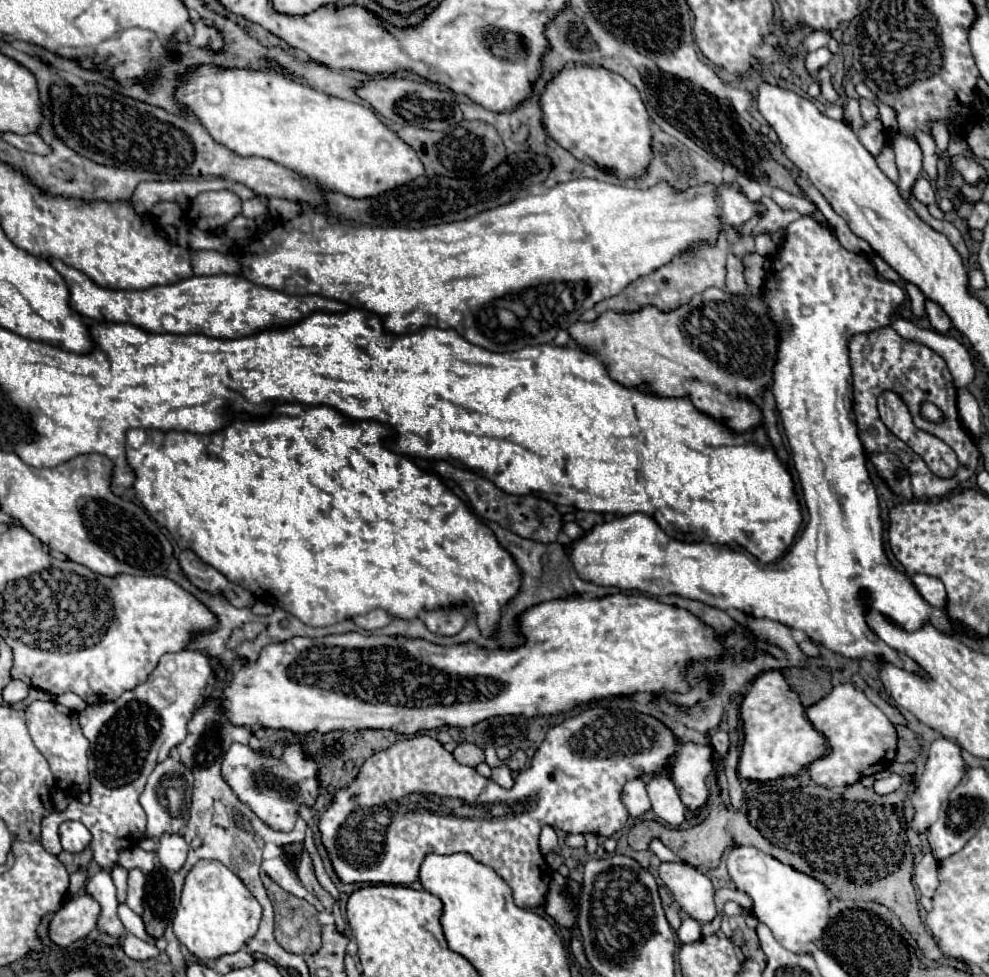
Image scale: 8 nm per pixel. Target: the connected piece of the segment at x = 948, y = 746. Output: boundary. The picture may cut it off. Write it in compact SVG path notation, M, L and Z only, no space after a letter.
M936 739L930 749L928 749L928 761L926 761L926 769L922 773L922 781L920 787L914 791L912 795L912 805L916 809L916 817L914 817L914 829L916 831L924 831L928 829L940 813L940 805L948 799L948 795L952 793L952 789L960 783L960 779L966 775L966 761L962 759L962 749L956 741L952 739Z

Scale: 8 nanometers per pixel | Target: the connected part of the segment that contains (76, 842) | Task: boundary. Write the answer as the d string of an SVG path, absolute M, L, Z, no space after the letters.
M64 821L60 825L60 839L66 851L82 851L86 845L90 845L92 835L80 821Z

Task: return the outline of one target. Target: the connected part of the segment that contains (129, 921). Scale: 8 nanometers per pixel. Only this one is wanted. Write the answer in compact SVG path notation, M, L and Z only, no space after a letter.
M120 905L120 907L118 907L118 917L120 917L122 925L126 927L126 931L134 933L136 937L140 937L142 941L148 941L148 943L154 943L154 941L156 941L154 937L150 937L150 935L146 933L146 927L144 927L142 917L136 915L128 905Z

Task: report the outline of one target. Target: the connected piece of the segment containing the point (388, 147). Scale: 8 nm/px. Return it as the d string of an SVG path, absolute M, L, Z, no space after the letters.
M196 65L178 77L174 97L186 107L192 119L200 121L210 137L240 157L264 157L284 165L296 173L316 177L328 189L352 199L366 199L396 189L424 173L424 167L394 131L390 131L372 109L358 103L328 97L308 85L302 85L276 71L260 71L250 67Z

